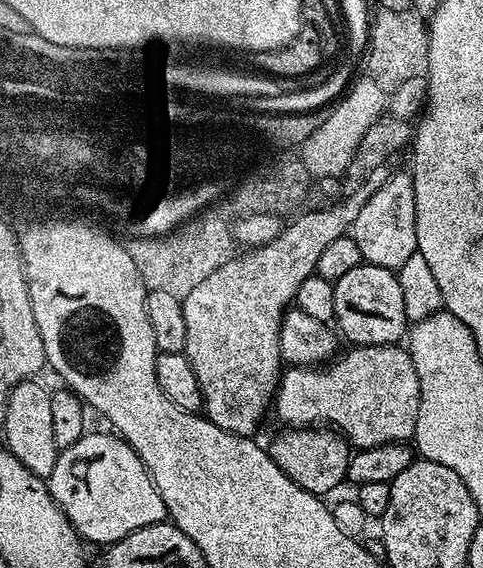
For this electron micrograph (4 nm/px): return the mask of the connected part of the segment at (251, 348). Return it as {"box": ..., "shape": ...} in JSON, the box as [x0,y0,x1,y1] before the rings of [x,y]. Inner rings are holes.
{"box":[183,162,391,437],"shape":[[[384,162],[369,172],[367,175],[368,187],[359,187],[363,185],[357,185],[357,188],[346,197],[342,203],[337,203],[334,207],[321,207],[318,211],[305,211],[298,217],[294,223],[288,222],[280,233],[275,237],[275,241],[270,243],[263,243],[261,247],[255,247],[252,249],[245,249],[234,256],[233,259],[227,261],[226,264],[219,265],[209,277],[204,278],[199,285],[195,286],[195,289],[191,290],[191,293],[187,294],[185,300],[183,300],[183,317],[187,321],[187,345],[183,354],[187,357],[187,361],[191,361],[191,369],[195,369],[195,377],[199,381],[199,389],[201,390],[201,401],[203,404],[203,414],[205,418],[210,419],[215,425],[219,425],[219,429],[227,429],[227,433],[232,435],[247,435],[250,437],[256,436],[258,433],[257,426],[265,419],[265,414],[270,414],[271,408],[275,403],[275,396],[277,394],[277,384],[281,381],[283,374],[283,360],[281,357],[281,350],[279,349],[279,329],[281,328],[281,319],[285,315],[287,308],[296,300],[299,293],[299,284],[303,281],[307,281],[307,277],[311,277],[315,274],[317,269],[317,262],[319,256],[323,253],[323,249],[327,249],[327,245],[331,245],[331,241],[335,241],[339,237],[350,234],[355,217],[359,214],[359,209],[362,209],[363,205],[370,200],[373,191],[379,190],[385,182],[390,179],[391,168],[390,164]]]}

